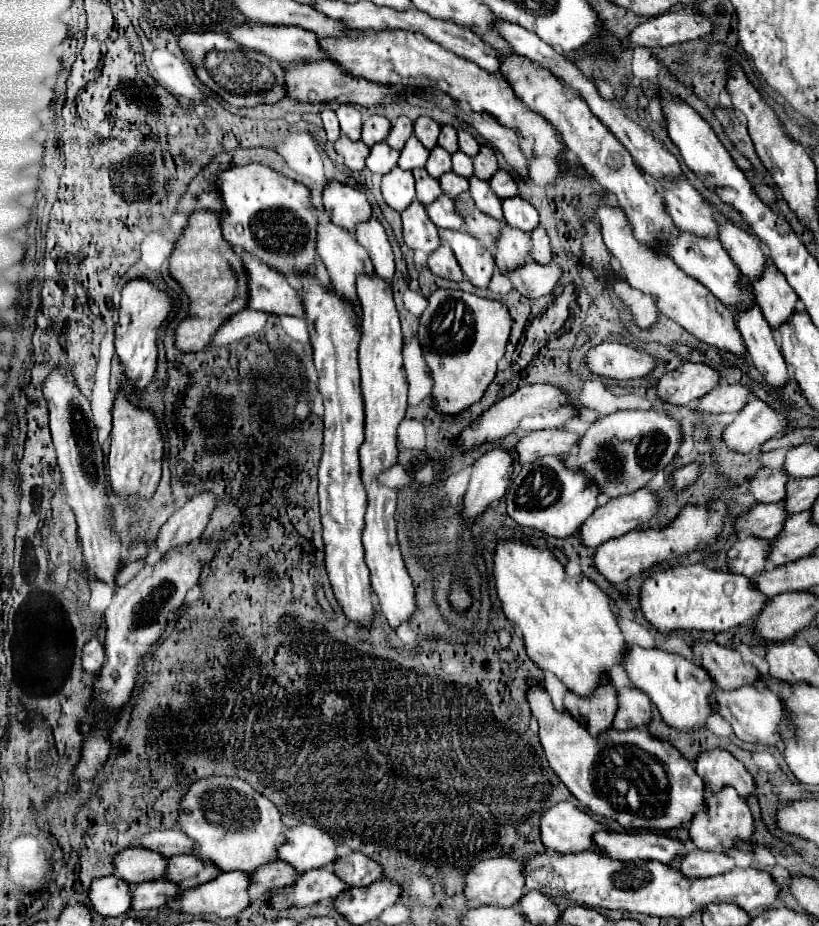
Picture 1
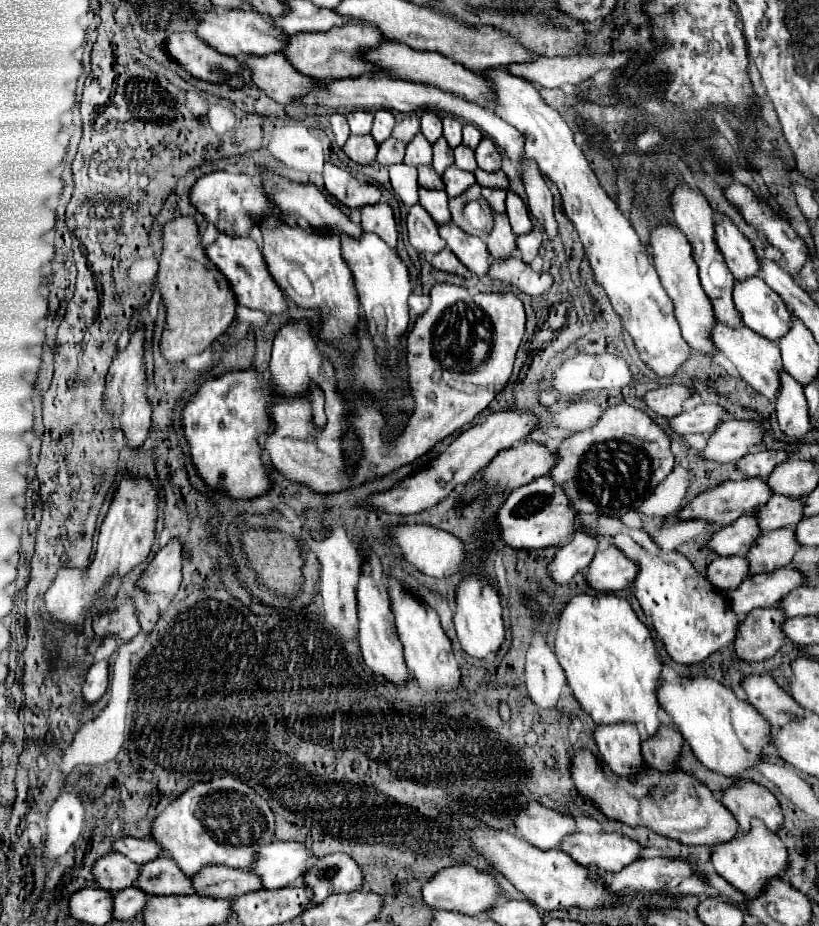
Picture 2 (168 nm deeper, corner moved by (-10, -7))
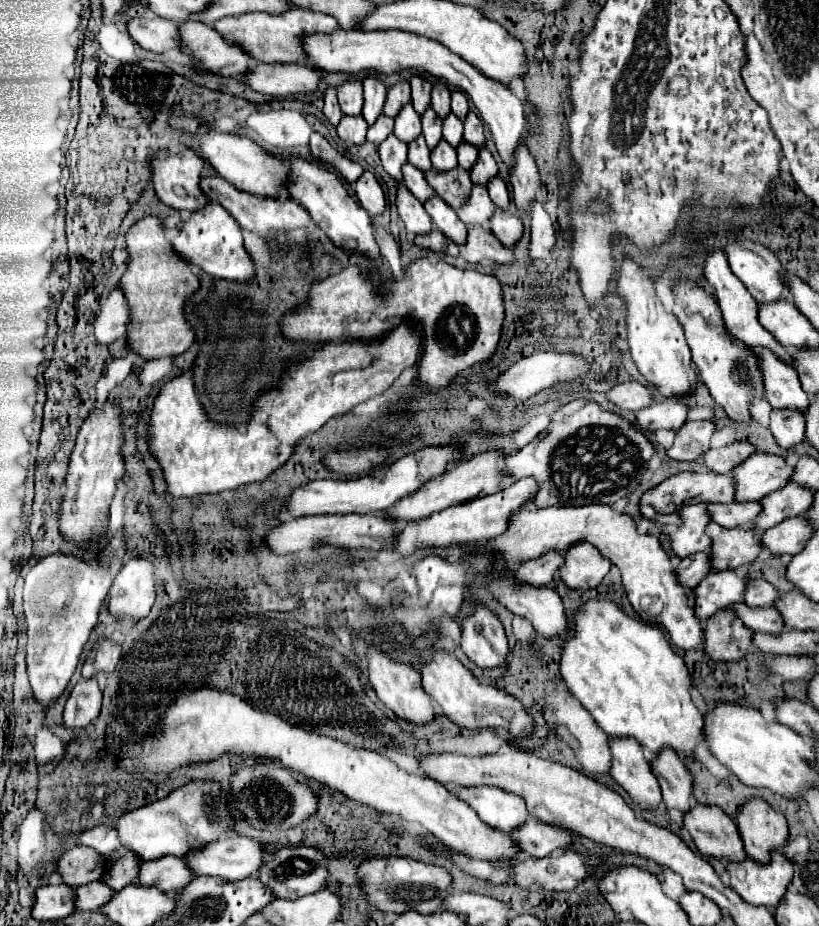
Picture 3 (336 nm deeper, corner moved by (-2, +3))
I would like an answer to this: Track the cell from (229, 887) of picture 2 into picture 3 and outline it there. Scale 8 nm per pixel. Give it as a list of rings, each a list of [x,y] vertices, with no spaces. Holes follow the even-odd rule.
[[[162,856],[158,860],[140,862],[138,884],[156,886],[163,892],[177,892],[178,888],[187,886],[194,876],[186,872],[186,864],[178,856]]]

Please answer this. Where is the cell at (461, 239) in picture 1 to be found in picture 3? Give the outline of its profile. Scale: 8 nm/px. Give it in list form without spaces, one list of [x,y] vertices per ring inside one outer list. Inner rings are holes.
[[[434,196],[434,198],[426,200],[424,208],[430,214],[434,226],[442,234],[446,234],[450,240],[454,240],[460,246],[466,242],[466,226],[464,226],[464,222],[458,220],[456,212],[440,196]]]

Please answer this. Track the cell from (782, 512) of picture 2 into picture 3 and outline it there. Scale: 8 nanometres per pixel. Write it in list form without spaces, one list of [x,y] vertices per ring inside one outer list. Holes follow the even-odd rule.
[[[758,502],[754,504],[708,504],[708,516],[722,528],[748,528],[758,516]]]

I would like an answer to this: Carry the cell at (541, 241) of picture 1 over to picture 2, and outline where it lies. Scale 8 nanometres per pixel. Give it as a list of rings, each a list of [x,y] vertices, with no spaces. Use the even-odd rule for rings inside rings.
[[[532,230],[530,234],[524,234],[524,236],[518,236],[516,238],[516,244],[518,244],[518,252],[520,252],[520,258],[524,262],[532,262],[540,248],[542,248],[542,232],[540,230]]]

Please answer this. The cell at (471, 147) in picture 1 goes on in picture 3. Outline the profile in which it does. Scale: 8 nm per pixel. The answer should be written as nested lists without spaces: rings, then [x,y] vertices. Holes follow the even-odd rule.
[[[460,90],[452,92],[452,112],[458,114],[460,120],[464,120],[468,114],[468,100],[466,100],[464,92],[460,92]]]

